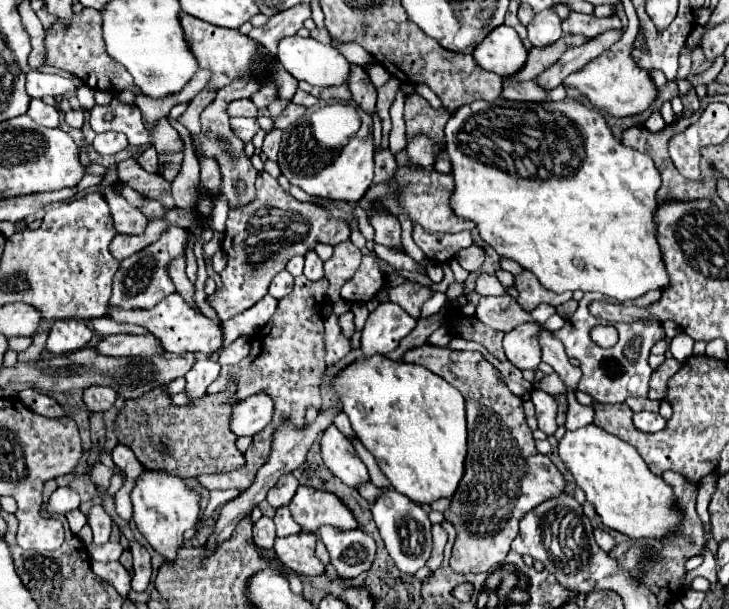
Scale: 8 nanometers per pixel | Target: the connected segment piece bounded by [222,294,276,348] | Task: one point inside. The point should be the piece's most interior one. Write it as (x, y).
(254, 319)

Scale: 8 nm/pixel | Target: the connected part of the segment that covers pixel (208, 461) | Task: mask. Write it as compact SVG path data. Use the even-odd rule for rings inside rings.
M158 386L140 398L124 402L114 420L116 438L130 446L144 468L166 468L178 472L182 478L194 478L200 474L228 472L244 464L242 452L236 448L236 434L230 430L232 410L238 404L234 392L204 394L194 404L176 406L164 386ZM160 446L168 446L168 454L160 454Z

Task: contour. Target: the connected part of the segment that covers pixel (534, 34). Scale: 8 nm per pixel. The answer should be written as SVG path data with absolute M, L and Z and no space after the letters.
M552 8L538 12L528 24L528 40L532 42L532 46L538 46L538 48L554 44L562 36L560 24L562 20L552 12Z

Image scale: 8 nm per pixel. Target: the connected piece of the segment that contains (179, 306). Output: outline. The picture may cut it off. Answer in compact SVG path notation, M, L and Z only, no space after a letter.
M176 292L160 300L154 308L150 310L134 310L134 308L106 308L106 318L122 322L122 324L138 324L144 326L148 332L152 332L166 350L170 352L204 352L212 354L220 350L220 322L210 320L206 316L196 314Z

